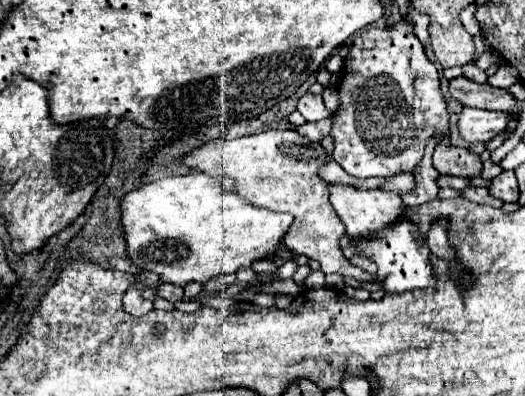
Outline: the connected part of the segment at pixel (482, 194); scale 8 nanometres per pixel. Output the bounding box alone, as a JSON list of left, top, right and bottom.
[460,186,502,208]

